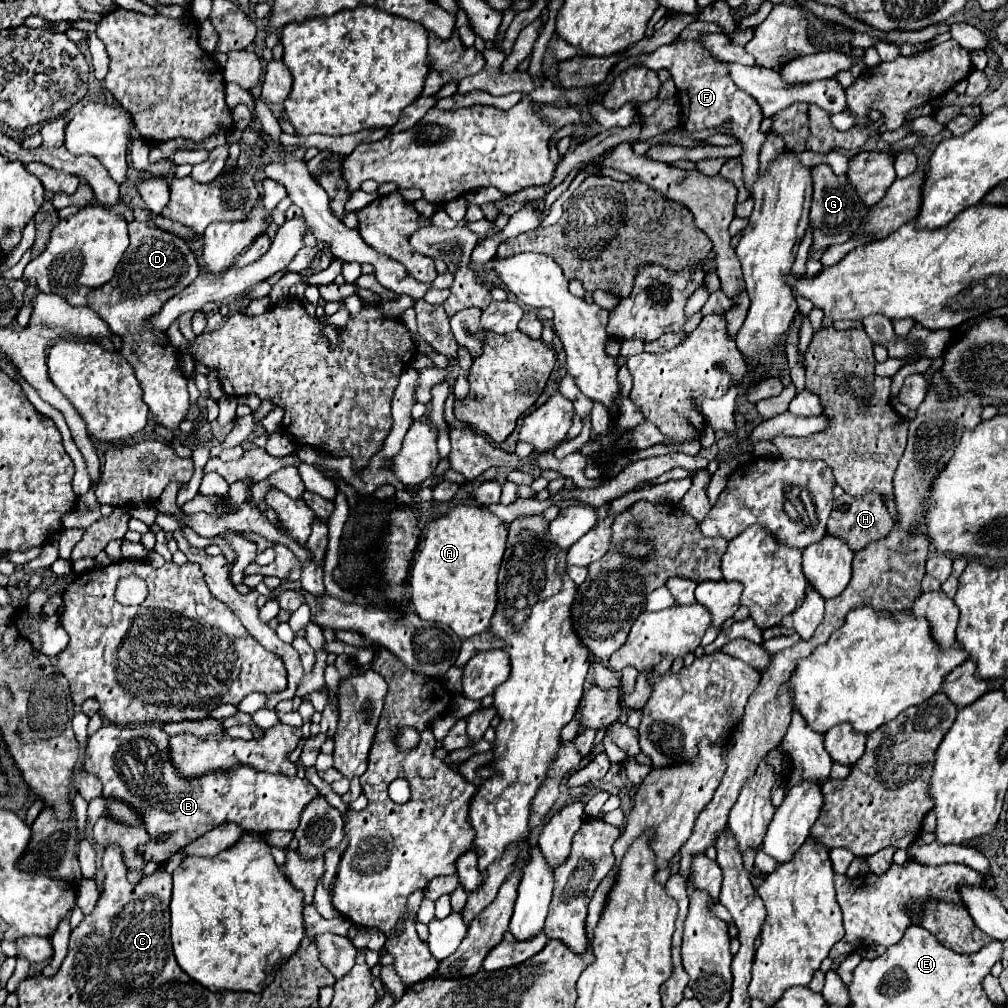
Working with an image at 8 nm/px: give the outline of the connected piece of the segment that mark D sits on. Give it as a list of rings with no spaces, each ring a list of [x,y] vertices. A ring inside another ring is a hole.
[[[132,220],[128,224],[128,232],[130,232],[130,246],[124,252],[122,260],[118,262],[112,280],[92,290],[78,288],[68,298],[68,302],[90,306],[110,326],[110,330],[120,336],[122,339],[120,353],[134,368],[140,386],[144,390],[144,402],[148,404],[150,412],[170,432],[178,432],[180,422],[186,418],[190,408],[186,378],[178,366],[180,354],[176,354],[174,348],[166,348],[168,338],[164,334],[144,332],[142,336],[140,322],[146,316],[158,312],[160,306],[166,300],[170,300],[170,296],[182,292],[182,288],[186,288],[190,282],[196,280],[198,262],[182,238],[162,228],[154,228],[148,222]]]

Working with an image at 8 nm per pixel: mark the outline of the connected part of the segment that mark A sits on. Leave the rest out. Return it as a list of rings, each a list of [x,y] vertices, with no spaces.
[[[452,506],[422,530],[424,544],[412,562],[412,606],[420,618],[448,624],[460,638],[482,634],[496,608],[496,576],[506,550],[506,524],[488,508]]]

